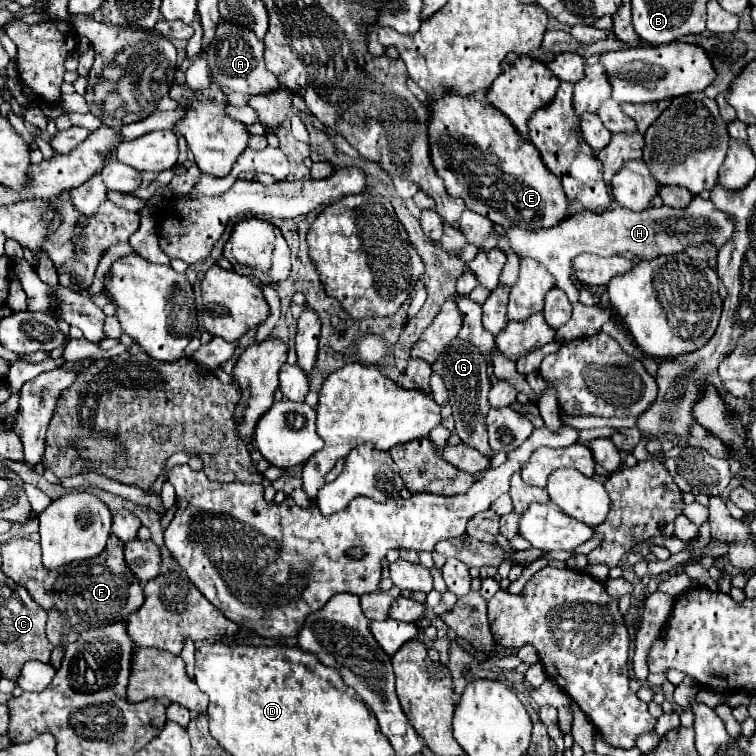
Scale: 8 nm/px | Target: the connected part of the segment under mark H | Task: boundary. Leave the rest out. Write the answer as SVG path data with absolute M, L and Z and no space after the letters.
M694 197L684 209L672 209L672 207L650 207L644 211L630 211L626 207L616 205L614 209L606 209L602 215L582 211L572 215L572 219L562 221L556 227L540 229L540 231L526 231L520 227L510 227L506 231L514 251L520 257L534 257L540 261L556 279L556 287L560 287L568 299L572 301L572 319L556 329L556 339L574 339L574 337L588 337L592 333L598 333L600 327L608 321L608 311L600 311L598 307L582 307L578 305L578 287L572 281L572 259L580 253L594 253L602 257L620 255L626 259L640 259L650 261L660 255L672 255L682 253L688 247L700 247L706 243L712 243L716 249L720 249L724 243L732 239L734 233L734 219L726 215L724 211L718 211L712 201L704 201L702 197Z

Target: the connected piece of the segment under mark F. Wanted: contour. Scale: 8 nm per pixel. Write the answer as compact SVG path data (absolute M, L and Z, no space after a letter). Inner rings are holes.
M110 535L102 557L90 561L74 561L66 567L58 567L54 571L46 571L40 561L40 545L28 539L14 539L2 545L2 571L14 579L14 583L22 583L30 597L46 611L62 613L62 619L48 619L46 635L52 645L66 647L78 639L78 635L90 627L110 625L116 621L126 621L132 611L136 611L144 603L144 591L138 579L130 575L130 569L124 563L122 555L124 543Z

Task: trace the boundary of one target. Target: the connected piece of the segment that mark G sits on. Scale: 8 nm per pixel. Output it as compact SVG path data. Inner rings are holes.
M450 345L446 351L442 351L442 357L438 355L438 359L432 365L434 373L438 373L448 389L448 397L452 403L452 411L454 411L454 421L456 421L456 433L458 437L478 449L484 455L492 455L492 449L488 445L488 435L486 435L486 413L490 409L488 405L488 389L492 387L488 373L486 373L486 357L470 345Z

